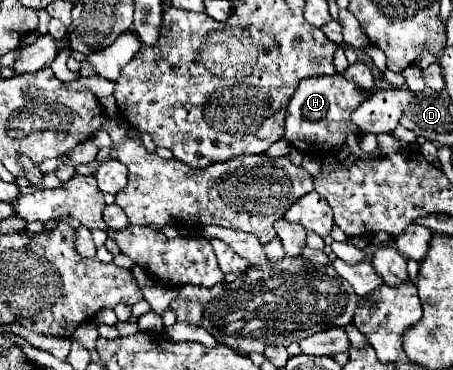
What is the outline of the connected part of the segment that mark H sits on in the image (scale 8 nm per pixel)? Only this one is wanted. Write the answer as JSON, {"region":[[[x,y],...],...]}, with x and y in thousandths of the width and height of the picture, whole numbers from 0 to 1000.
{"region":[[[753,197],[731,208],[678,208],[651,241],[629,316],[629,376],[678,424],[713,430],[762,392],[766,365],[797,365],[797,349],[775,327],[775,305],[815,268],[819,251],[797,246],[779,219],[766,219]]]}

